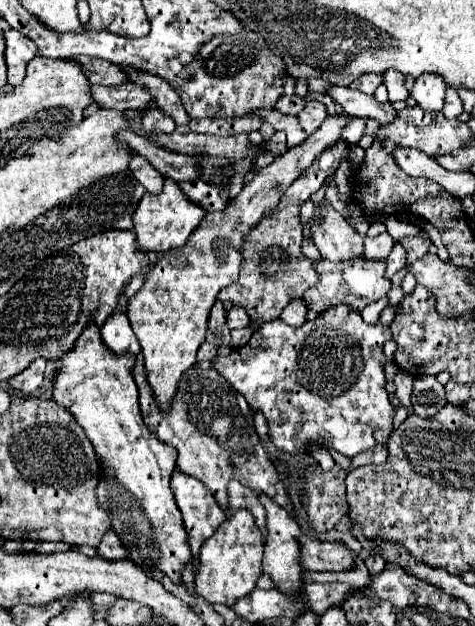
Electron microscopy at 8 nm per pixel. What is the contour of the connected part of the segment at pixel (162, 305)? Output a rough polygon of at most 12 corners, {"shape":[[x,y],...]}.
{"shape":[[327,116],[129,300],[157,404],[197,362],[245,236],[353,118]]}

